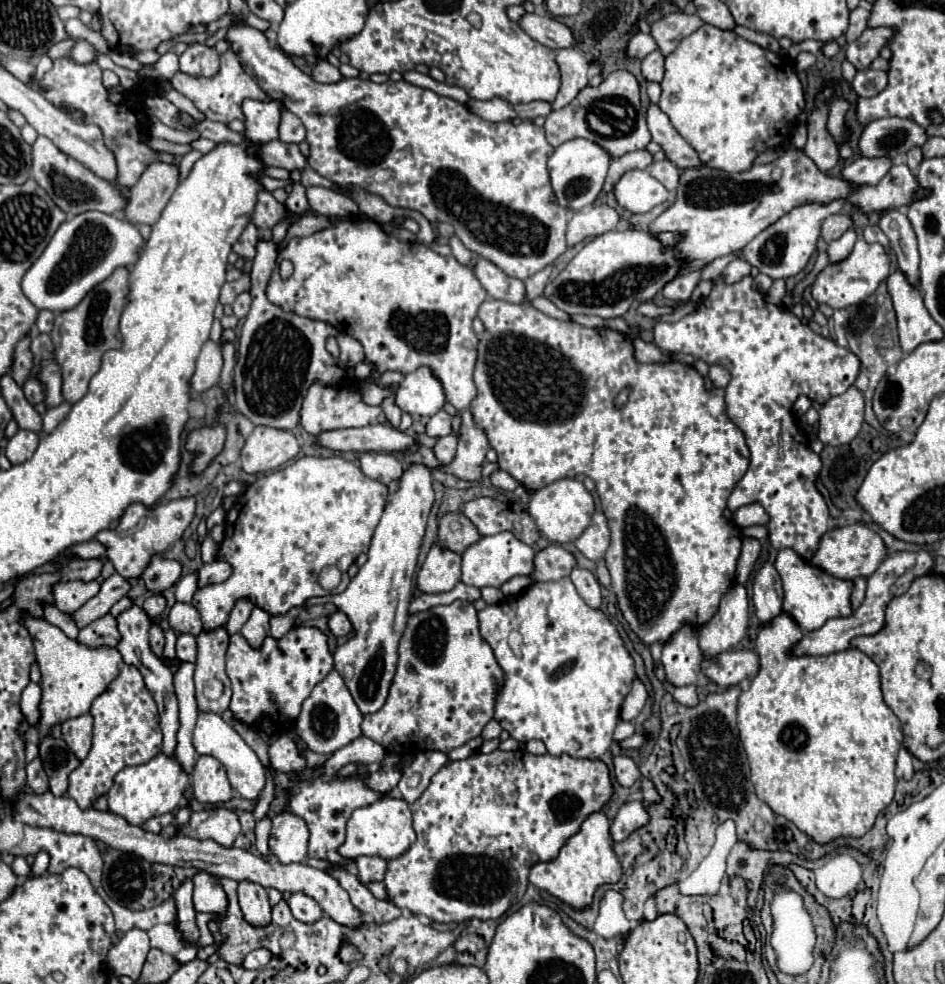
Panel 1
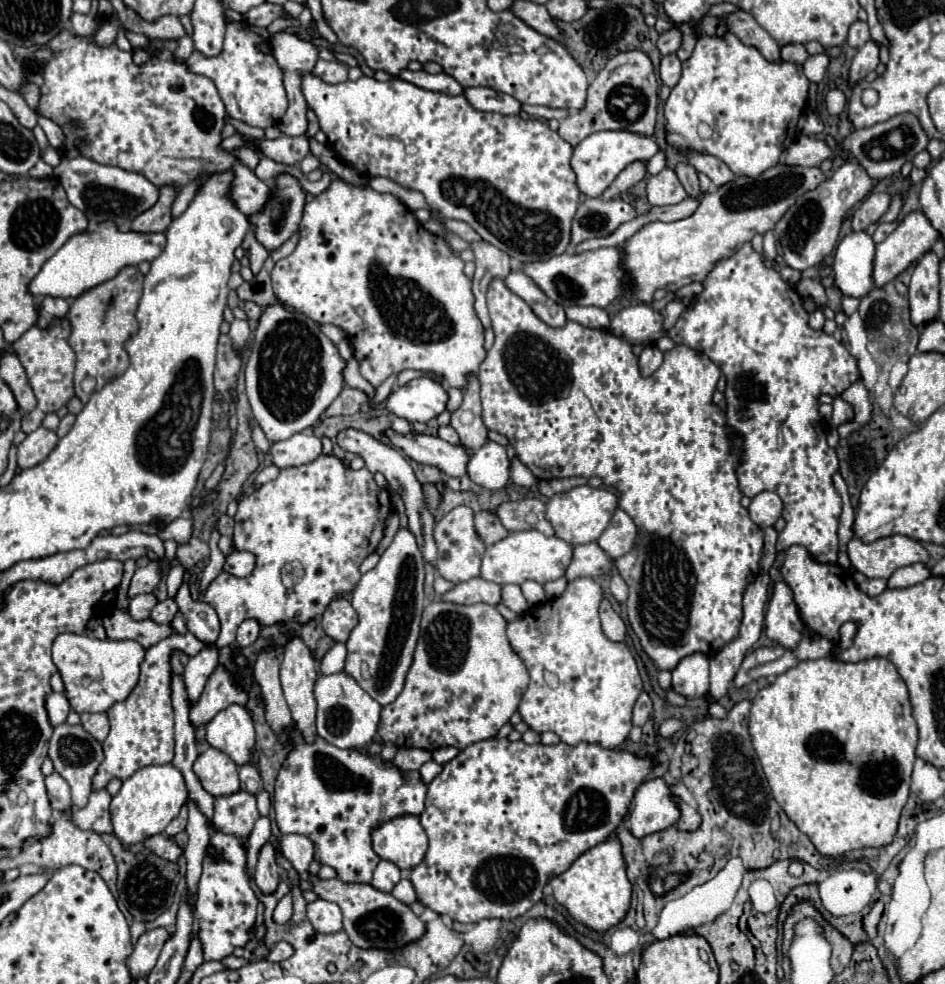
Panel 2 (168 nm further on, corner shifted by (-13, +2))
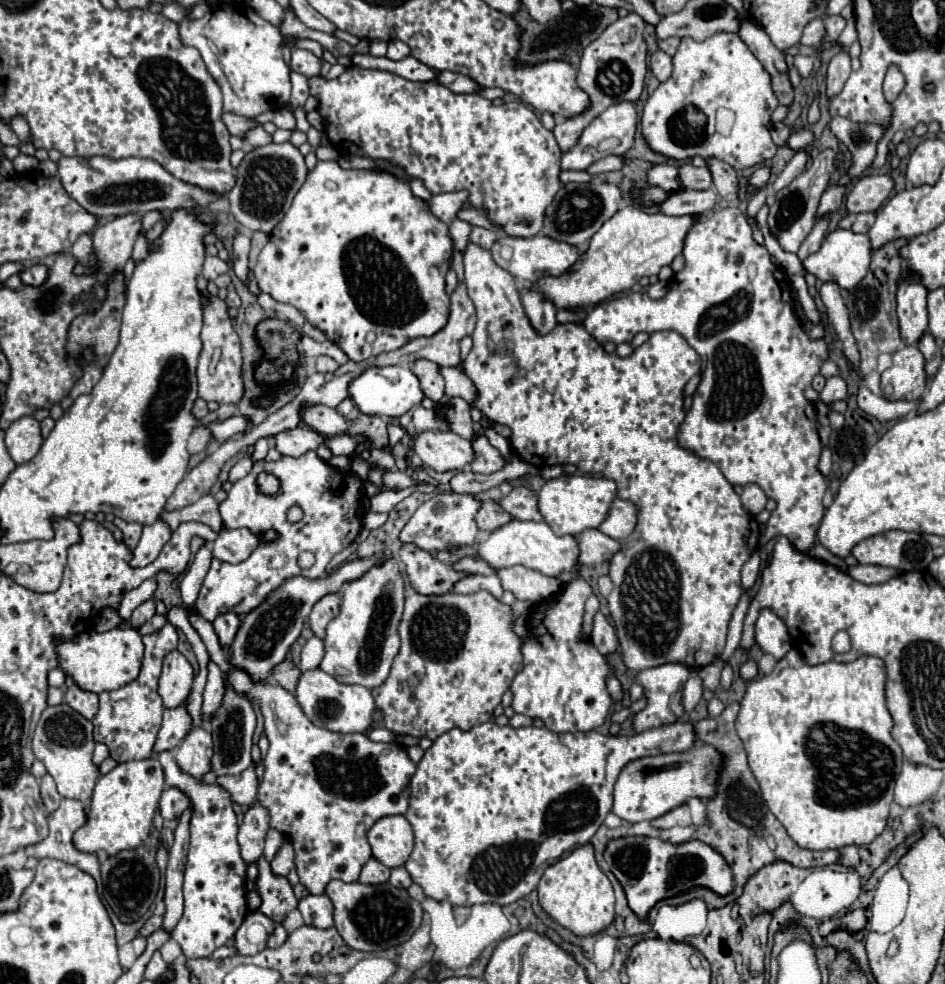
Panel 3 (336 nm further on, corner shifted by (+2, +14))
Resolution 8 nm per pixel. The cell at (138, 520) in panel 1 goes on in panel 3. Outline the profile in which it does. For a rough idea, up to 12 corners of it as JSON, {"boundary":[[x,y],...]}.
{"boundary":[[115,518],[123,542],[133,550],[139,542],[141,526]]}

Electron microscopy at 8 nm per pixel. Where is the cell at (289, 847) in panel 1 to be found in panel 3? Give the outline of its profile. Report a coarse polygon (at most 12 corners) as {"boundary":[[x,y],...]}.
{"boundary":[[285,838],[271,862],[273,872],[287,876],[293,868],[293,846]]}

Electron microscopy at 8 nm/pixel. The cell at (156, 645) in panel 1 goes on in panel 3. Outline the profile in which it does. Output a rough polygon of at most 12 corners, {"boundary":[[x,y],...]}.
{"boundary":[[179,650],[163,660],[159,694],[175,708],[191,692],[193,668]]}

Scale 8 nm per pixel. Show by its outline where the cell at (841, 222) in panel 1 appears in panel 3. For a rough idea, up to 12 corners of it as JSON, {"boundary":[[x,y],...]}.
{"boundary":[[887,174],[857,178],[847,192],[847,212],[875,212],[889,196]]}

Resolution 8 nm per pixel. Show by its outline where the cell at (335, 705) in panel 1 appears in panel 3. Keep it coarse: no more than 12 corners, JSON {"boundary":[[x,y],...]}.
{"boundary":[[321,668],[301,674],[297,702],[331,732],[367,732],[371,690]]}

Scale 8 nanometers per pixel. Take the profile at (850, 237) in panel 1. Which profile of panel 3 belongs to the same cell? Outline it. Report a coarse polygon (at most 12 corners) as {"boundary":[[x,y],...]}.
{"boundary":[[837,228],[803,260],[821,282],[851,290],[871,262],[869,236]]}

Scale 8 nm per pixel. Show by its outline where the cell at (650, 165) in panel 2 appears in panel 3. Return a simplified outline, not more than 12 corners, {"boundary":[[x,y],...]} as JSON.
{"boundary":[[605,156],[587,168],[601,174],[623,168],[623,156]]}

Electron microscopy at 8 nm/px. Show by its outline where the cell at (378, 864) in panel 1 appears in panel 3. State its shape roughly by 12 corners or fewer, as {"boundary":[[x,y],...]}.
{"boundary":[[371,858],[359,876],[363,884],[383,884],[389,868]]}

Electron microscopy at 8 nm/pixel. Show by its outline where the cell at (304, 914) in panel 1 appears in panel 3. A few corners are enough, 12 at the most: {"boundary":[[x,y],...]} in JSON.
{"boundary":[[321,894],[299,900],[305,924],[333,926],[333,904]]}

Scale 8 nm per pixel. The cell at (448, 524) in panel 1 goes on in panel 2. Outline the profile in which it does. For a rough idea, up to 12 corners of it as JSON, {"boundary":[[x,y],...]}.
{"boundary":[[494,512],[476,514],[476,532],[486,546],[508,536]]}

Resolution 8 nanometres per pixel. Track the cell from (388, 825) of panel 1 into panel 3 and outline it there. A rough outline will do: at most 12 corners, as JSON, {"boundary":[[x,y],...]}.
{"boundary":[[401,814],[379,818],[367,832],[373,858],[403,866],[413,850]]}

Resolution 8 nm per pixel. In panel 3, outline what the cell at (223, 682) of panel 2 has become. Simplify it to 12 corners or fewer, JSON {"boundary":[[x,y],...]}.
{"boundary":[[187,702],[165,708],[155,754],[177,748],[193,728]]}

